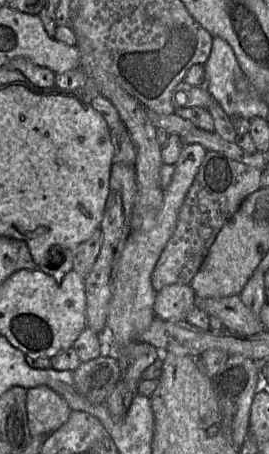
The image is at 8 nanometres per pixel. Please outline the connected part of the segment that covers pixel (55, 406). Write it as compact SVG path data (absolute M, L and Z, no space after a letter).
M44 385L27 389L26 408L32 437L57 431L72 411L62 396Z

